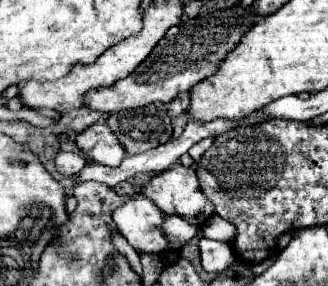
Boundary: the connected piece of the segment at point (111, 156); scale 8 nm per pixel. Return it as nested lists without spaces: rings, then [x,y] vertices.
[[[97,122],[91,128],[83,130],[77,140],[77,148],[83,150],[93,162],[115,168],[125,156],[125,148],[117,142],[115,134],[107,128],[105,122]]]

